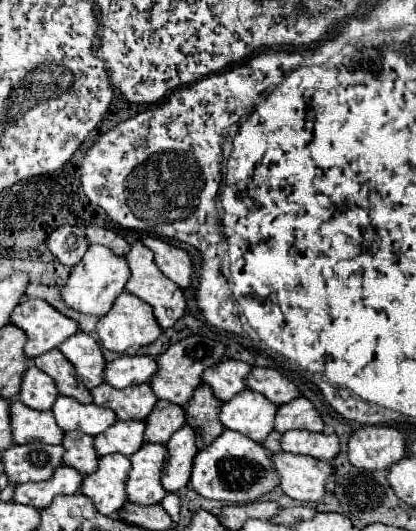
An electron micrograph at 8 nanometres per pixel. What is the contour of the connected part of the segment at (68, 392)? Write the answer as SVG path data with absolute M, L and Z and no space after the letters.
M53 349L53 351L45 353L45 355L39 355L35 359L35 367L45 371L55 381L55 387L57 387L59 395L73 397L79 403L91 403L89 391L77 381L73 365L67 363L65 355L61 355L59 349Z

